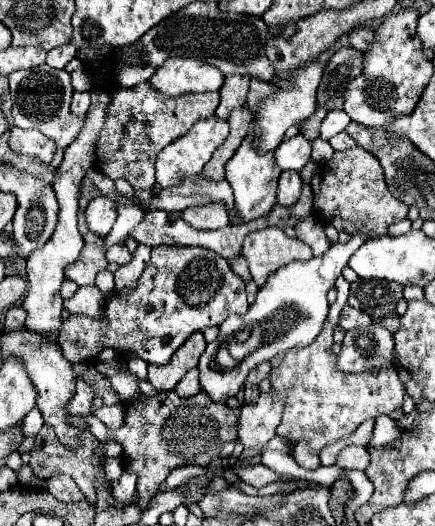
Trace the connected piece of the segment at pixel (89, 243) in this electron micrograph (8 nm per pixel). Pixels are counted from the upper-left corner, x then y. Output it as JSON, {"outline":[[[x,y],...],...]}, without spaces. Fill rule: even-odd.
{"outline":[[[81,203],[81,209],[79,209],[79,231],[85,237],[85,247],[83,247],[79,259],[65,269],[67,279],[75,281],[79,287],[81,285],[95,285],[97,273],[107,267],[105,249],[103,249],[105,237],[89,231],[85,217],[83,217],[83,211],[85,211],[85,203]]]}

